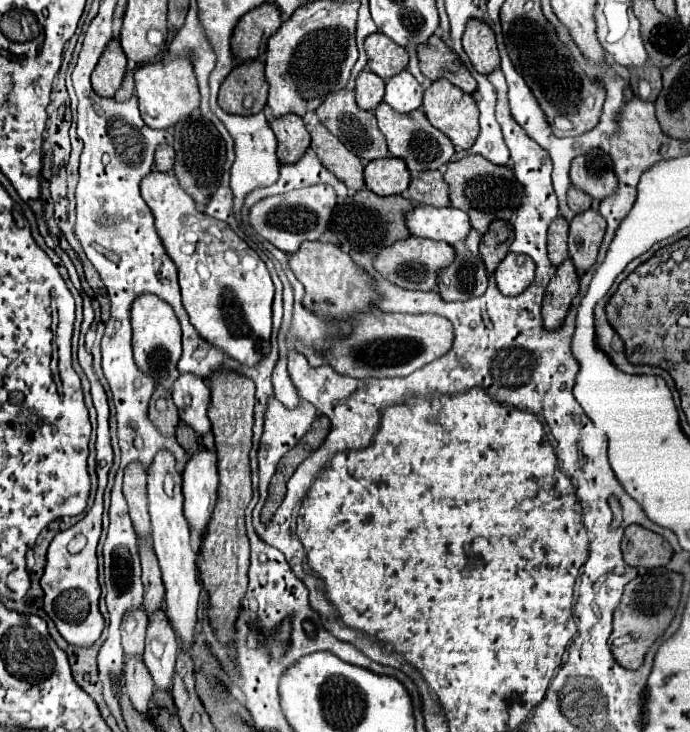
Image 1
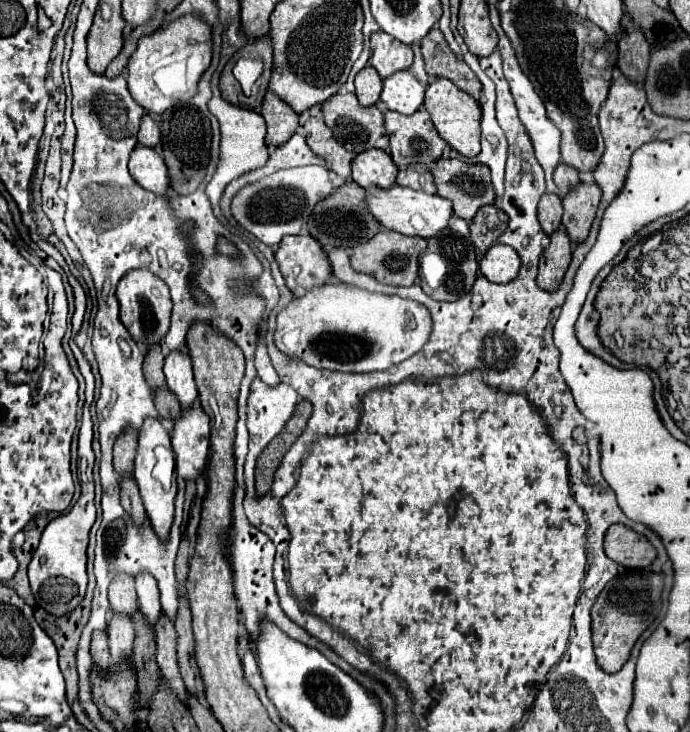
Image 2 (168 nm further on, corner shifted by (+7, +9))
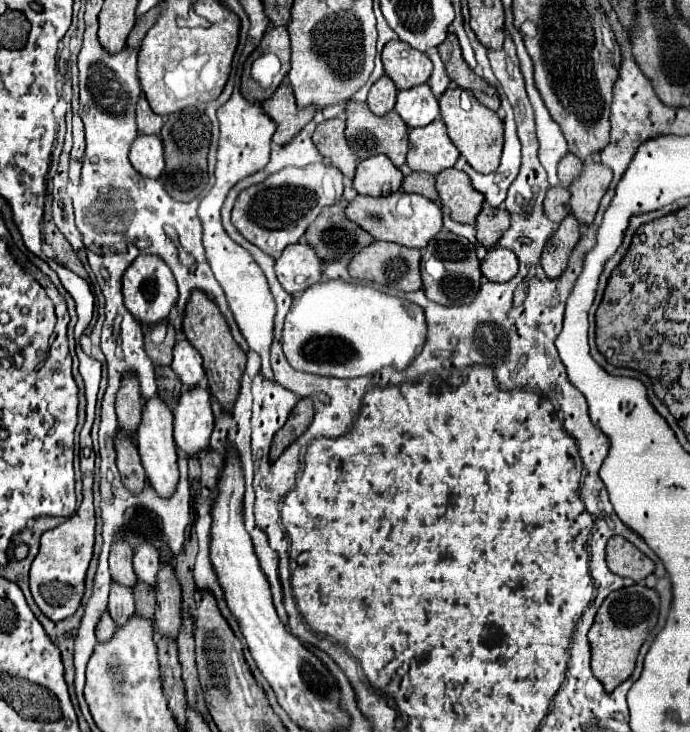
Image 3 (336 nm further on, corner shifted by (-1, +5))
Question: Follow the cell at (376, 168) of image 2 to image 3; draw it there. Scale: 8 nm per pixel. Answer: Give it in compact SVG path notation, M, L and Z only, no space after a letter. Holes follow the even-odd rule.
M370 156L356 168L354 188L358 194L388 196L402 186L404 174L392 164L388 156Z

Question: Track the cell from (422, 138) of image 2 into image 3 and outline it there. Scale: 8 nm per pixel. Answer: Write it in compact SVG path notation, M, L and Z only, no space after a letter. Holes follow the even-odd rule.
M440 118L424 128L408 130L408 164L410 170L436 174L456 164L458 152L446 134L446 126Z

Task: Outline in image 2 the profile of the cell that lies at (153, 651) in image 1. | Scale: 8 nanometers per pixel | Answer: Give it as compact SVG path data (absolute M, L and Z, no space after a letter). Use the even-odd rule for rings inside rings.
M142 572L136 576L136 592L138 592L138 604L140 604L142 614L146 616L148 624L154 626L156 618L162 612L162 606L160 606L158 586L156 586L156 580L152 578L152 574Z

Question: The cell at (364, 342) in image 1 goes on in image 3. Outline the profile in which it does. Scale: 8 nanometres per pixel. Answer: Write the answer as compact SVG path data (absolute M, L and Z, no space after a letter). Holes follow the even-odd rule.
M318 282L296 296L284 322L284 354L294 370L318 376L360 378L386 366L408 368L426 342L426 316L420 306L364 284Z

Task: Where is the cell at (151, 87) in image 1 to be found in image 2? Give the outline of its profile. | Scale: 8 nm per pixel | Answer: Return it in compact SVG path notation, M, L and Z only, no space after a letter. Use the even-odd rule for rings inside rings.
M196 14L180 16L178 20L146 34L138 40L136 52L128 62L128 90L132 98L148 112L162 114L170 106L192 98L198 92L198 82L212 62L212 28Z

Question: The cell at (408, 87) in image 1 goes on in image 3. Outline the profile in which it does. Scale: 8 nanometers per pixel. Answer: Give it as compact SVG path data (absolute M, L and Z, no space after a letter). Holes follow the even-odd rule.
M420 84L408 90L398 90L394 110L410 128L418 128L430 124L438 116L438 100L428 84Z

